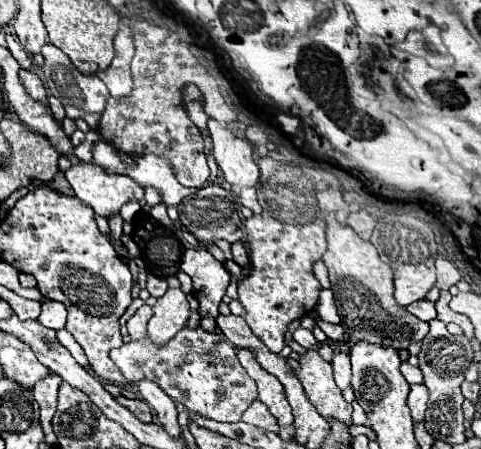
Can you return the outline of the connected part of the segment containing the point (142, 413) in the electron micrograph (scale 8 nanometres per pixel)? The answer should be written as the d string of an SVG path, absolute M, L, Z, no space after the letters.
M117 397L117 401L121 405L125 405L129 411L133 411L137 419L141 419L145 423L153 423L153 411L151 411L151 407L145 401L141 401L141 399L127 399L127 397Z

